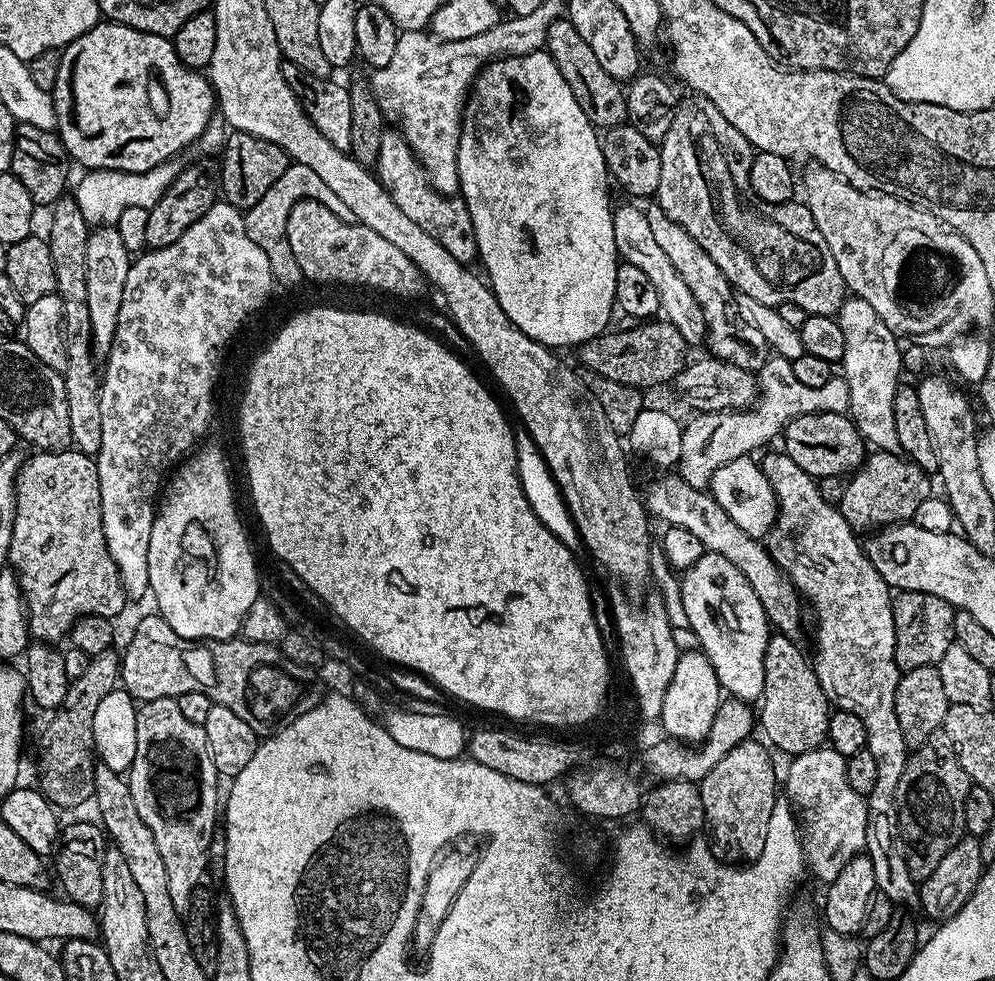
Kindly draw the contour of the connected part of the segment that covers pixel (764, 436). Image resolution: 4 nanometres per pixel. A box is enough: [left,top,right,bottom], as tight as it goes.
[712,355,849,448]

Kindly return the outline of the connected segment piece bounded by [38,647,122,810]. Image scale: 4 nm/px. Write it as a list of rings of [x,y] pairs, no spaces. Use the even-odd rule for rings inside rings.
[[[115,647],[107,648],[102,654],[91,657],[86,671],[71,681],[66,690],[66,698],[62,698],[62,706],[51,713],[52,721],[44,728],[40,736],[40,781],[38,787],[45,798],[57,809],[80,808],[91,801],[96,795],[94,778],[98,767],[97,757],[94,755],[94,714],[101,704],[102,698],[110,694],[118,686],[120,680],[121,653]]]

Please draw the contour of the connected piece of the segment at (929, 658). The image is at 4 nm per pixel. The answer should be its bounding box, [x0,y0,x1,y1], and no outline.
[893,592,956,673]

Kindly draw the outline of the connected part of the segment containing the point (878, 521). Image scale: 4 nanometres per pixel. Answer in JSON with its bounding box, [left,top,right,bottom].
[838,451,933,530]

